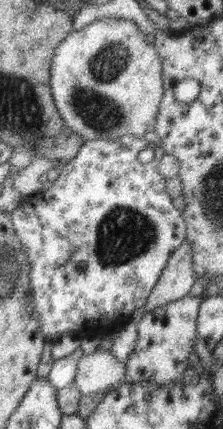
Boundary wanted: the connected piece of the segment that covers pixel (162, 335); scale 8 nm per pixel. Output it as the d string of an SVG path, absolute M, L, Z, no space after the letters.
M186 295L183 299L164 303L150 313L146 313L137 324L138 340L130 352L126 365L125 380L132 383L152 383L156 387L166 387L180 381L190 367L190 355L198 343L196 321L199 315L201 297Z

